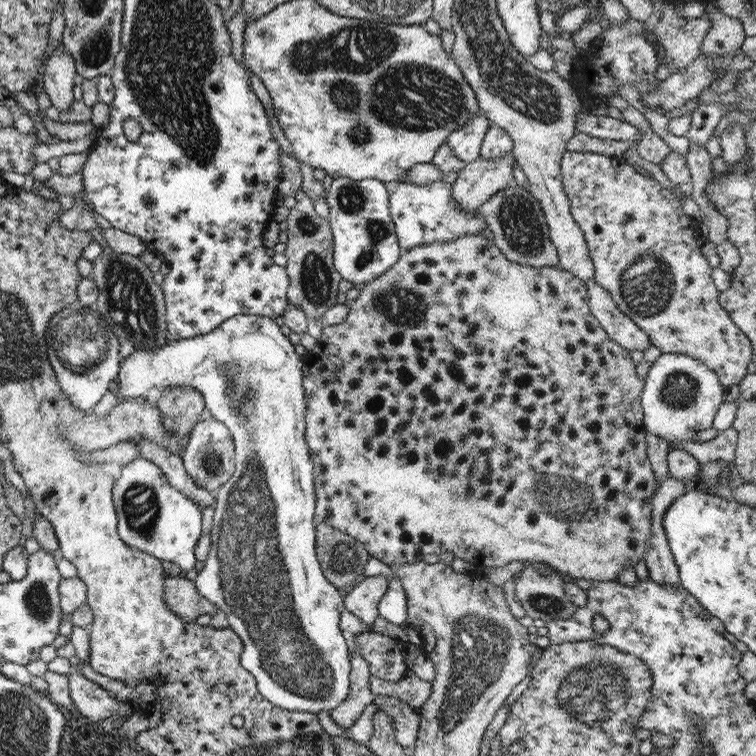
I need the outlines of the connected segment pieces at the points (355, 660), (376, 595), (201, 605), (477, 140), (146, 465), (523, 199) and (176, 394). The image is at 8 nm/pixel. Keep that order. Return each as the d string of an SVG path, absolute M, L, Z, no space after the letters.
M355 645L351 650L347 697L343 699L341 705L337 705L337 708L329 712L330 717L342 729L349 728L359 718L363 708L373 703L373 695L370 691L373 680L368 670L367 661L361 656L358 646Z
M379 575L363 578L342 598L343 608L371 628L377 616L379 600L387 591L387 579Z
M184 577L163 578L161 583L163 602L169 607L169 612L179 616L183 622L193 622L199 614L212 614L217 611L213 603L201 598L193 588L193 582Z
M481 114L460 126L445 139L453 154L464 164L474 161L480 156L480 148L484 135L491 123Z
M137 457L121 467L120 475L112 483L112 503L116 512L116 531L127 547L147 553L159 561L167 561L178 566L179 570L192 571L197 538L201 536L201 508L173 488L163 471L149 460Z
M506 186L492 194L484 206L477 208L491 234L491 243L510 261L533 268L557 267L558 254L550 241L548 226L537 199L523 187Z
M174 386L160 394L156 406L162 416L164 428L171 428L177 443L188 438L192 426L203 412L202 396L193 388Z

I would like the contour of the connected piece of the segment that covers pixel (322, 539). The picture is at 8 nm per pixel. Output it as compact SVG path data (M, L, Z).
M315 522L315 558L323 578L337 590L353 583L369 559L367 550L343 531Z

